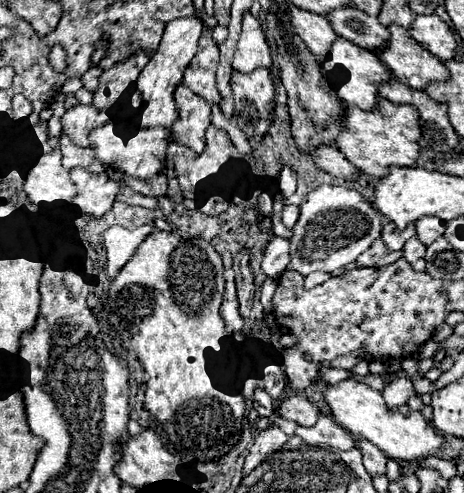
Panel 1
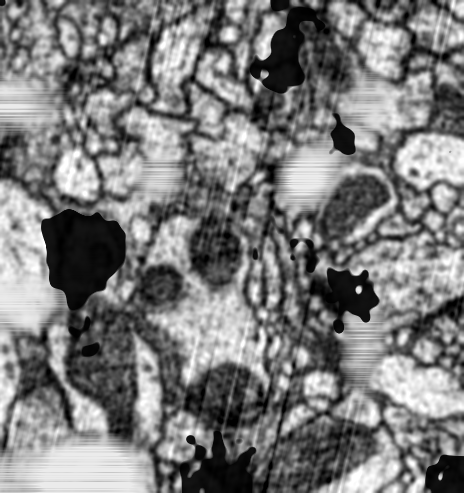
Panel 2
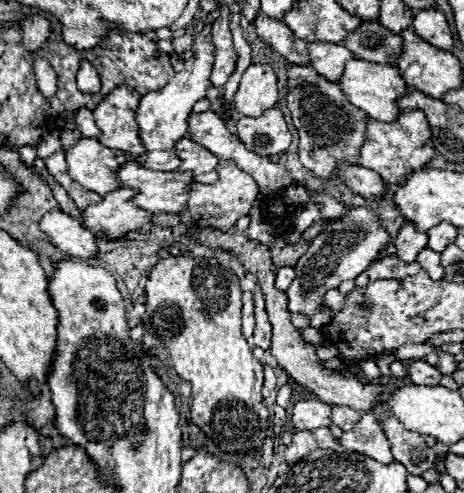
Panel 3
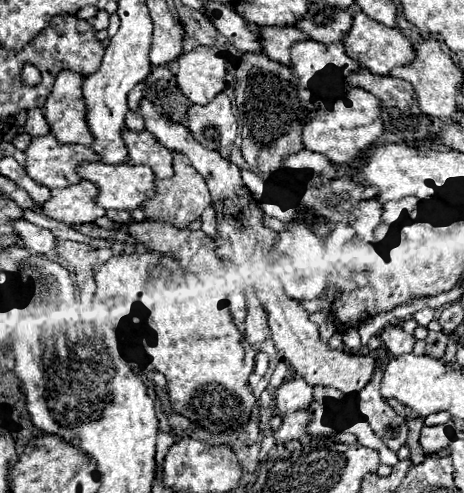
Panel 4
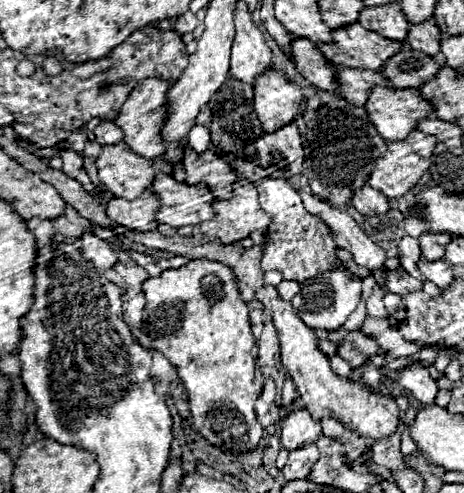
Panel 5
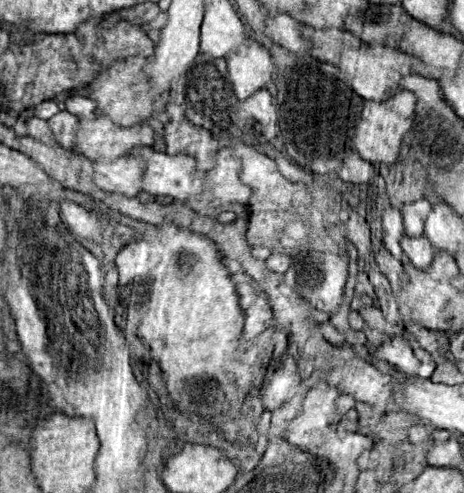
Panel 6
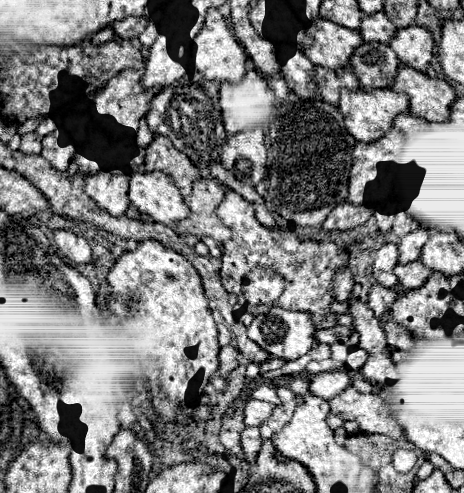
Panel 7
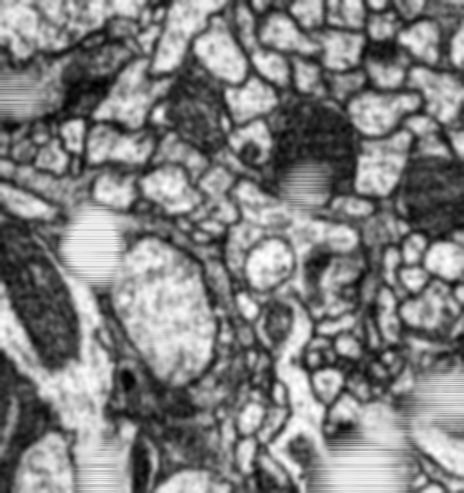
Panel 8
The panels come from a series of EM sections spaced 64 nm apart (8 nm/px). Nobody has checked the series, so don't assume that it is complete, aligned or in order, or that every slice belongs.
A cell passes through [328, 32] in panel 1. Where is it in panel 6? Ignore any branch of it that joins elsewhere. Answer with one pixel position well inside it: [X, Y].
[326, 42]

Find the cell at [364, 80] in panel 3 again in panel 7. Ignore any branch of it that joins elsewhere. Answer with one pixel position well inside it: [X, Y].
[369, 114]

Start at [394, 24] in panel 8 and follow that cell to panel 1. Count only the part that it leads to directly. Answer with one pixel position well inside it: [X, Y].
[396, 10]

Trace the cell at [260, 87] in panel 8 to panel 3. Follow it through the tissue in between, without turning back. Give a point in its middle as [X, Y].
[257, 93]

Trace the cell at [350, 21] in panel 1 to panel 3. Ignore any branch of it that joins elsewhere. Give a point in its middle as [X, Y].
[371, 43]

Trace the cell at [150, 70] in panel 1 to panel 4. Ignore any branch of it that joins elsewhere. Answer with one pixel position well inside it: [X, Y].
[127, 62]

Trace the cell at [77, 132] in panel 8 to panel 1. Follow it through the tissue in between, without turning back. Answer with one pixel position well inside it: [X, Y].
[91, 79]

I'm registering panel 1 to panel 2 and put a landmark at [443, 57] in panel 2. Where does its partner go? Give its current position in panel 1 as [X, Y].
[429, 97]

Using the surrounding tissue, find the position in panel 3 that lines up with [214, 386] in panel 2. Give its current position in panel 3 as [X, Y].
[222, 425]

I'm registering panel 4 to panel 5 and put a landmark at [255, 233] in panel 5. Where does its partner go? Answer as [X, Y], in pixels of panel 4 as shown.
[201, 214]

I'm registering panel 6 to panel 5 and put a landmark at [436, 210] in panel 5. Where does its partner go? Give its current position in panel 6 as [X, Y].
[416, 171]

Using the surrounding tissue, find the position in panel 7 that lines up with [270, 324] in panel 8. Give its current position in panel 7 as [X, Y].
[265, 338]

